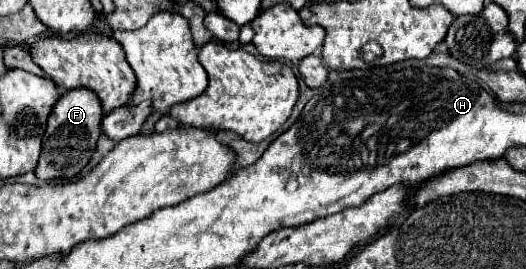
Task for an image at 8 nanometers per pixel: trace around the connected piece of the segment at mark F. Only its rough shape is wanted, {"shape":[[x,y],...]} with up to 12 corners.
{"shape":[[88,88],[50,112],[40,180],[78,176],[96,148],[102,114]]}

